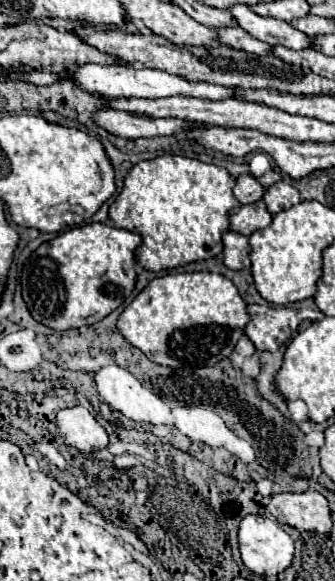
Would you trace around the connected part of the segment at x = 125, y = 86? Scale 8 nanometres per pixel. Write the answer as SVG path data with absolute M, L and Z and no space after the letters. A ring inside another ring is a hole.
M80 65L74 73L74 83L86 89L88 93L100 93L104 97L144 97L144 99L160 99L160 97L196 97L196 99L210 99L210 101L222 101L234 97L234 87L214 85L206 81L188 81L180 75L170 75L166 71L138 67L138 65Z

